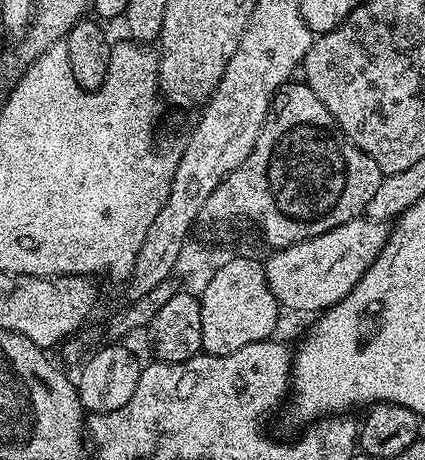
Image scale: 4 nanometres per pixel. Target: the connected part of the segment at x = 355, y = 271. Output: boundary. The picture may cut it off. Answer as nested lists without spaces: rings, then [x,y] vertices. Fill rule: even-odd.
[[[364,215],[351,219],[315,239],[300,241],[287,247],[270,252],[263,264],[267,283],[282,310],[294,309],[297,313],[320,314],[348,295],[355,283],[375,263],[389,238],[390,226],[384,221],[373,221]]]

